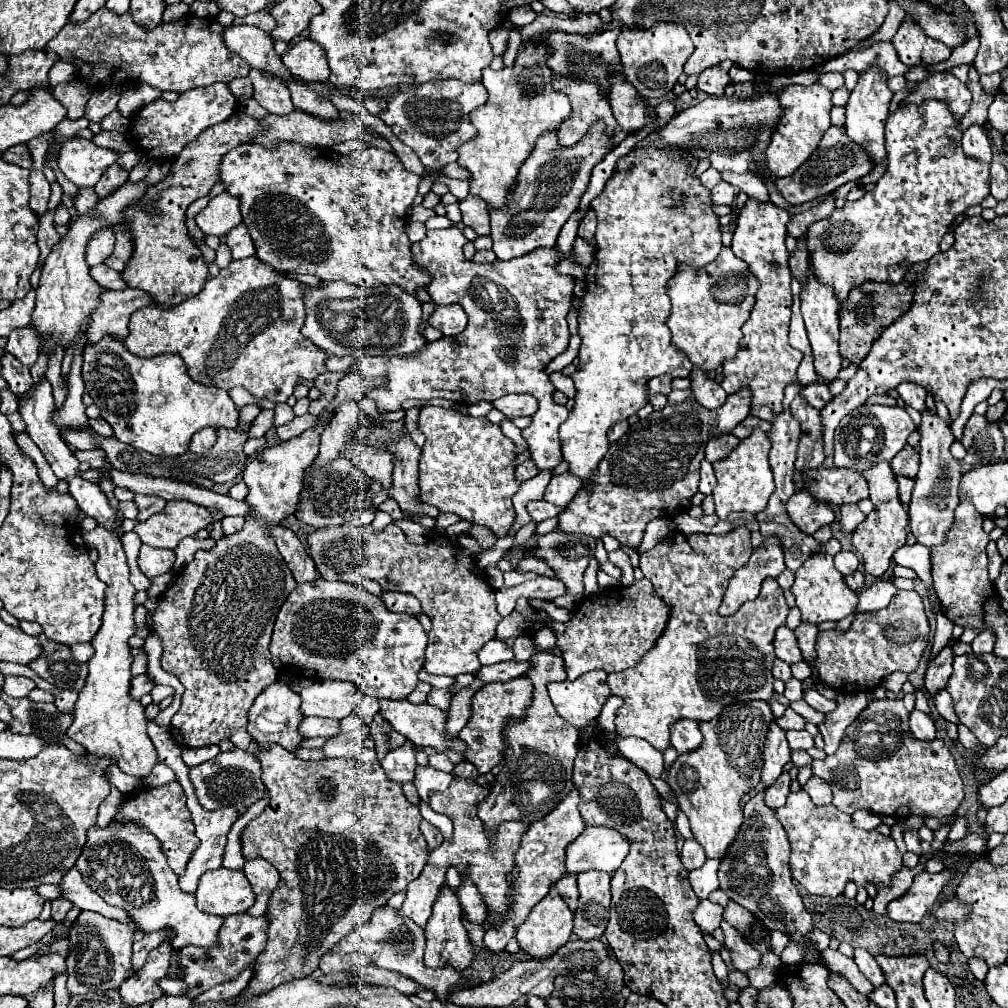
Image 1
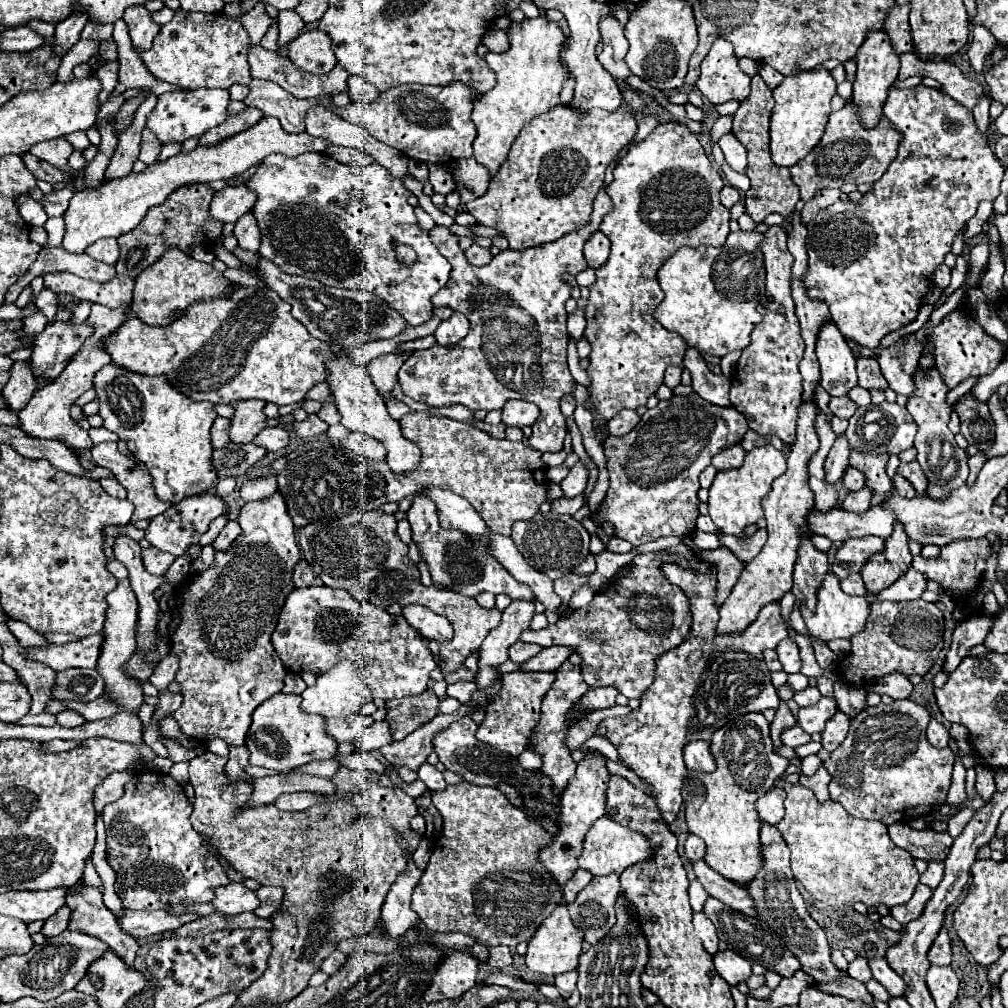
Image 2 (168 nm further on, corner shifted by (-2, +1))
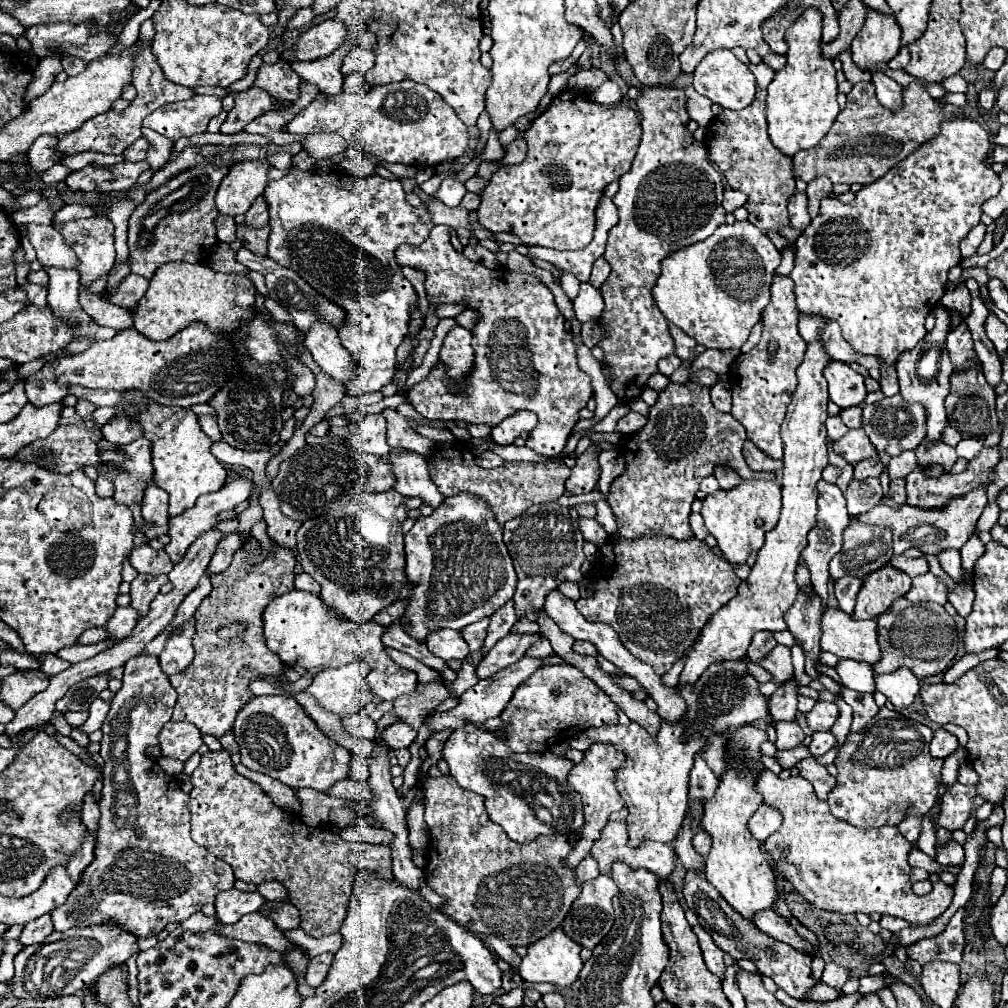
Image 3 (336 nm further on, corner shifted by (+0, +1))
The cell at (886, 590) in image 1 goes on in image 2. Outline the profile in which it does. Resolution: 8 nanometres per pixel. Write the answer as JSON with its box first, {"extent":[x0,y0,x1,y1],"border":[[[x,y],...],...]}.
{"extent":[877,568,927,600],"border":[[[909,568],[903,580],[897,580],[891,588],[885,588],[877,598],[879,600],[919,600],[921,594],[927,590],[927,576],[921,572],[915,572],[915,568]]]}

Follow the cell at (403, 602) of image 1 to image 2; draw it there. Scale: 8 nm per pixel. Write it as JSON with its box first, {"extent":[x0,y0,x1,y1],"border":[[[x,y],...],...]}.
{"extent":[403,604,453,642],"border":[[[409,604],[403,608],[405,620],[415,628],[423,638],[445,642],[453,638],[453,626],[439,614],[431,612],[429,608],[423,608],[419,604]]]}

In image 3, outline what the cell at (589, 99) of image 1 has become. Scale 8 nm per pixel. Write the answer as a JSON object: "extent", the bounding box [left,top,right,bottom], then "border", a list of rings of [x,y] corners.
{"extent":[591,80,623,104],"border":[[[607,80],[597,90],[591,92],[591,100],[599,102],[599,104],[613,104],[613,102],[617,102],[621,98],[623,98],[623,94],[621,94],[619,86],[615,82],[611,82],[611,80]]]}

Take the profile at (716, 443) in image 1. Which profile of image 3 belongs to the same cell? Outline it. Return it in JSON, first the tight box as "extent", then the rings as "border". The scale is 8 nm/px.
{"extent":[713,464,741,488],"border":[[[717,464],[717,468],[713,470],[715,478],[719,480],[719,486],[721,488],[733,488],[737,484],[741,484],[741,476],[737,476],[737,472],[733,468],[729,468],[727,464]]]}

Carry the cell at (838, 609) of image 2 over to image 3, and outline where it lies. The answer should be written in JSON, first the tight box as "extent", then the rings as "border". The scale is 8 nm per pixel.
{"extent":[821,606,881,664],"border":[[[827,606],[821,618],[821,630],[821,650],[867,664],[875,664],[881,658],[875,620],[853,620],[841,608]]]}

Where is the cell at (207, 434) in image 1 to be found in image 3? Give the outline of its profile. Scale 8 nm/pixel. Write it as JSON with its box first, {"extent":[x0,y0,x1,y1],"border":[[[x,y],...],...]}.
{"extent":[199,416,223,442],"border":[[[199,416],[199,422],[201,422],[201,430],[203,430],[203,432],[213,440],[213,442],[223,440],[223,438],[221,438],[221,432],[219,432],[217,418],[215,418],[215,416]]]}

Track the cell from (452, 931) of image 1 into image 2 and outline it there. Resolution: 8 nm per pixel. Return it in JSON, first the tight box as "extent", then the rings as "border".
{"extent":[423,948,479,1004],"border":[[[449,948],[439,972],[435,972],[431,988],[423,996],[427,1004],[439,1000],[455,1000],[461,998],[467,990],[471,990],[477,982],[477,966],[479,962],[469,954],[457,948]]]}

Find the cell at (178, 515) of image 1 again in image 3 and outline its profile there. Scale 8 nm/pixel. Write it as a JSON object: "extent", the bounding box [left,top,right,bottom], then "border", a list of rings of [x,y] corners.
{"extent":[165,478,251,562],"border":[[[239,478],[239,480],[233,480],[233,482],[227,482],[221,490],[213,492],[213,494],[205,494],[201,496],[201,500],[197,500],[197,504],[189,510],[185,510],[181,516],[171,516],[169,518],[169,544],[165,544],[165,552],[169,554],[169,558],[173,562],[179,562],[185,554],[185,550],[203,534],[203,532],[209,532],[215,528],[217,524],[217,516],[225,510],[233,510],[237,504],[245,502],[251,494],[251,480],[245,480],[245,478]]]}

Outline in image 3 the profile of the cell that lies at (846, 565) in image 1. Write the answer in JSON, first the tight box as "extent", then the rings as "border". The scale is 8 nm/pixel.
{"extent":[829,524,893,580],"border":[[[853,524],[843,532],[843,548],[829,562],[833,580],[843,576],[863,578],[883,568],[893,556],[891,530],[869,524]]]}

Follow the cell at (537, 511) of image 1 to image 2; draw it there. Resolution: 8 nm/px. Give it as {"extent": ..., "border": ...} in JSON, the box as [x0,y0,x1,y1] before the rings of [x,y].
{"extent":[551,496,585,514],"border":[[[575,496],[575,498],[559,498],[551,502],[551,510],[557,514],[575,514],[581,506],[585,504],[585,496]]]}

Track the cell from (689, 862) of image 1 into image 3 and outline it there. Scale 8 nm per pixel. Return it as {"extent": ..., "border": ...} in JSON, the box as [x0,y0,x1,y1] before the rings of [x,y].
{"extent":[693,832,711,856],"border":[[[697,832],[693,836],[693,848],[701,854],[701,856],[707,856],[709,854],[709,848],[711,848],[711,838],[705,834],[705,832]]]}

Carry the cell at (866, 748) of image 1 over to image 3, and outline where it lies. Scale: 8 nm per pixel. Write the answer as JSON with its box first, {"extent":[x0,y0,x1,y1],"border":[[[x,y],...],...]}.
{"extent":[827,706,943,828],"border":[[[885,706],[879,708],[877,716],[873,716],[873,720],[865,728],[861,728],[861,732],[851,732],[837,752],[835,758],[835,766],[839,770],[837,784],[827,798],[833,816],[847,820],[859,828],[897,826],[907,816],[925,816],[937,802],[937,790],[943,766],[943,760],[929,756],[931,738],[933,730],[929,726],[905,718],[897,710],[889,710]]]}

